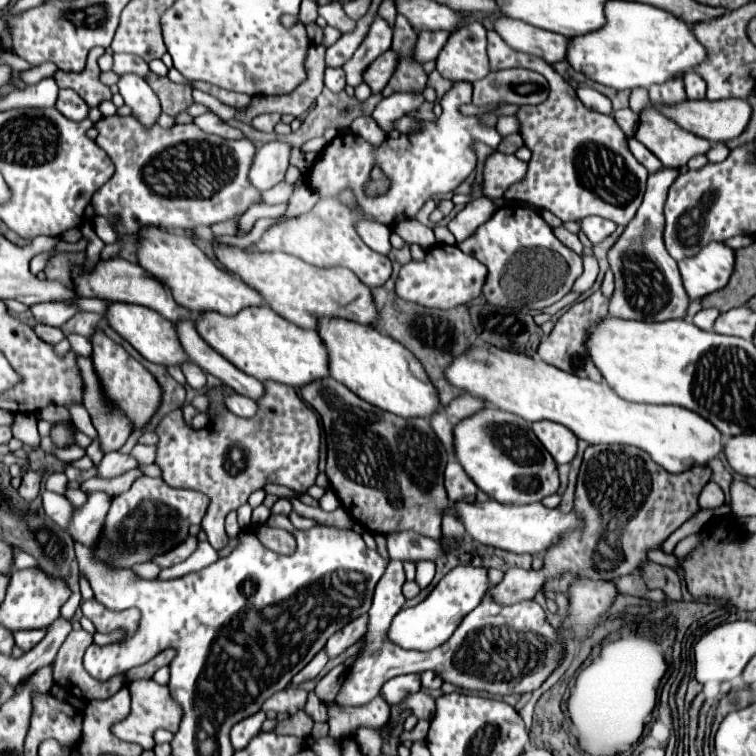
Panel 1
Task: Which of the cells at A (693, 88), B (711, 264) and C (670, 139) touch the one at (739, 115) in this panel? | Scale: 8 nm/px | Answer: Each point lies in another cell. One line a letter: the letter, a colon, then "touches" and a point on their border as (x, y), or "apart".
A: touches (696, 100)
B: apart
C: touches (683, 127)

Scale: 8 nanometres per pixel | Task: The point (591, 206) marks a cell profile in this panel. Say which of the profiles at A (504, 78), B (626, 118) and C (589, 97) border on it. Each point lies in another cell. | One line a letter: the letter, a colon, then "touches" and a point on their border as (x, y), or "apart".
A: touches (534, 71)
B: touches (618, 126)
C: touches (586, 106)

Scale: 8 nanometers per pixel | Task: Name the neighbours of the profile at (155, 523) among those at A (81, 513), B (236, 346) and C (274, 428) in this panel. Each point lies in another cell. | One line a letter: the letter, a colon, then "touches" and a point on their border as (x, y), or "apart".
A: touches (102, 522)
B: apart
C: touches (192, 489)

